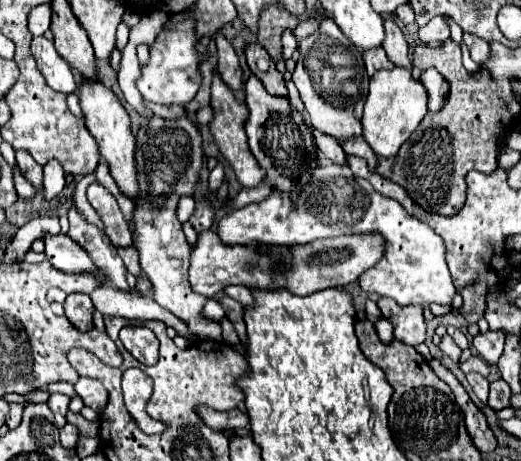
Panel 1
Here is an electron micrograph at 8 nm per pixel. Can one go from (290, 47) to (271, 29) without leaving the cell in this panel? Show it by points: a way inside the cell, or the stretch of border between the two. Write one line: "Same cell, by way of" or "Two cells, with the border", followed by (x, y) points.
Two cells, with the border (283, 56), (283, 45), (281, 42), (282, 33), (286, 29), (293, 30)

